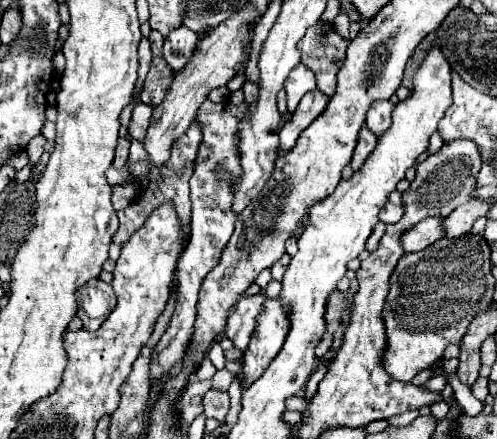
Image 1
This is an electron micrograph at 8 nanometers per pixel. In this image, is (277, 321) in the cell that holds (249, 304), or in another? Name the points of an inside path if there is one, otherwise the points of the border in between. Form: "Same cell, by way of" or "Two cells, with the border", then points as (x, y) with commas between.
Two cells, with the border (244, 351), (251, 341), (252, 333), (257, 325), (257, 318), (263, 312), (265, 302), (268, 299)

